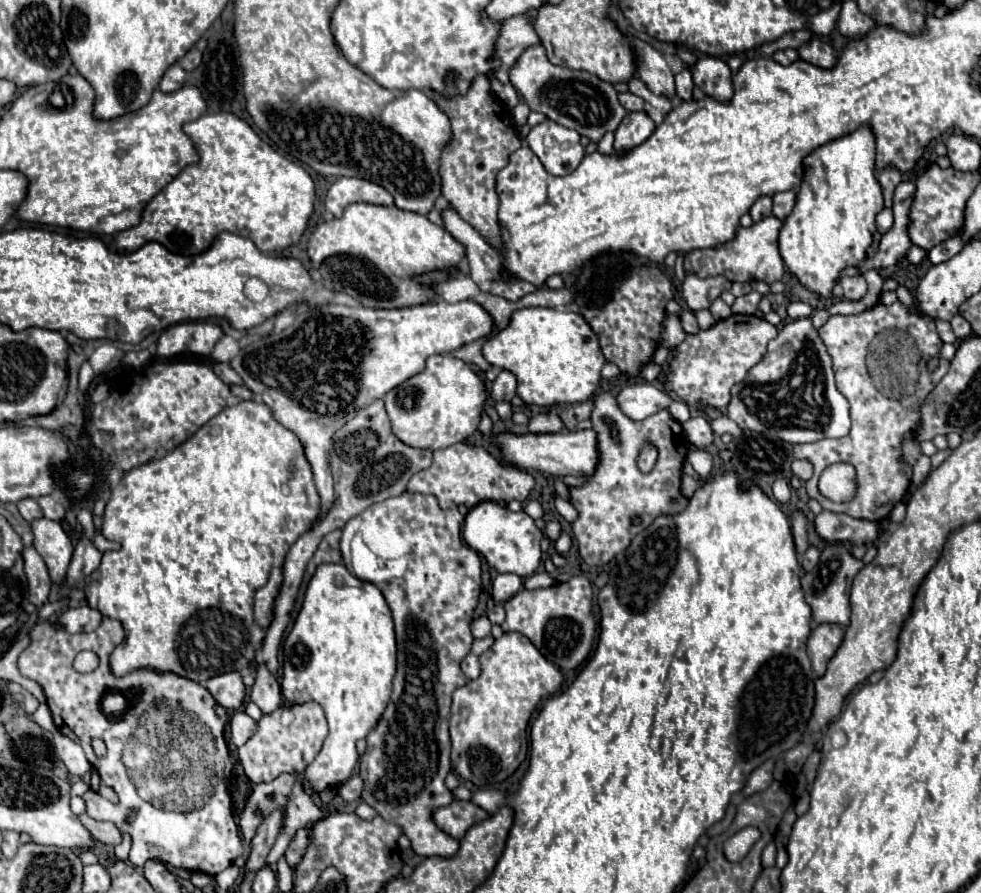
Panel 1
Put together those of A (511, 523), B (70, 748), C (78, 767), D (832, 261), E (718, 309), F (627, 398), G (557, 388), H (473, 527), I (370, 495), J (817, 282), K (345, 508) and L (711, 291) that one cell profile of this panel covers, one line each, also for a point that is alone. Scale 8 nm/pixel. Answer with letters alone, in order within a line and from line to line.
A H
B C
D J
E
F
G
I K
L

